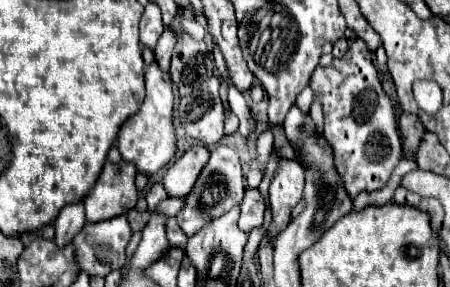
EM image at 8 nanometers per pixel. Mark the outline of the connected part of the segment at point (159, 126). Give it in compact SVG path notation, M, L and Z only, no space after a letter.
M156 61L146 65L144 73L146 73L146 97L144 97L138 113L128 117L128 121L120 127L118 149L120 149L120 155L124 161L134 163L140 173L152 175L160 167L164 167L174 155L174 147L176 147L176 135L174 135L174 127L172 127L174 95L172 95L170 73L160 71L160 65Z

